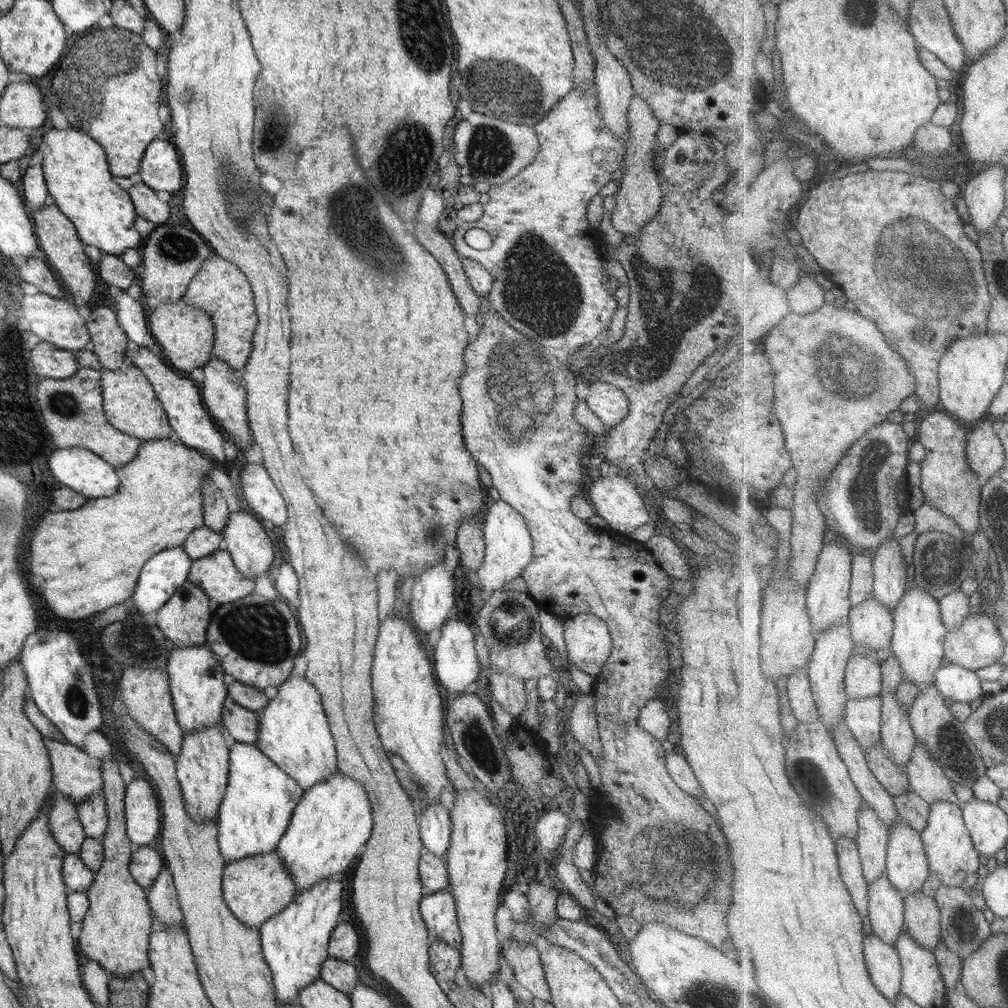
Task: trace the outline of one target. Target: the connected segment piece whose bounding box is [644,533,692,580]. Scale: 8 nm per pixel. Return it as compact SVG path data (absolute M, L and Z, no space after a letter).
M655 533L645 547L652 553L656 564L673 578L687 580L692 575L692 568L686 561L686 556L680 545L668 536Z

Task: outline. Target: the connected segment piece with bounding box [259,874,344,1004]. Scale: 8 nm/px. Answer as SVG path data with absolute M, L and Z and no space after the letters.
M342 874L334 877L328 877L310 887L302 890L302 893L295 895L294 900L280 913L268 918L260 925L260 945L264 951L264 959L270 967L276 998L281 1004L292 1003L297 1000L298 993L306 986L314 983L320 978L322 964L329 958L328 944L330 936L338 923L340 914L344 908L342 902L342 892L344 884L341 881Z

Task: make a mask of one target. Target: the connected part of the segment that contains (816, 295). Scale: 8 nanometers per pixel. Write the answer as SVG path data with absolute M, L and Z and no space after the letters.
M815 275L801 278L796 287L788 290L790 308L794 313L812 314L826 305L826 290L816 281Z

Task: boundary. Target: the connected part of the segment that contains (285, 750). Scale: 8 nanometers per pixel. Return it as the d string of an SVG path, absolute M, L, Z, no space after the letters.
M305 676L290 677L276 689L277 696L258 712L259 736L254 746L306 791L338 771L335 741L321 704L321 695Z

